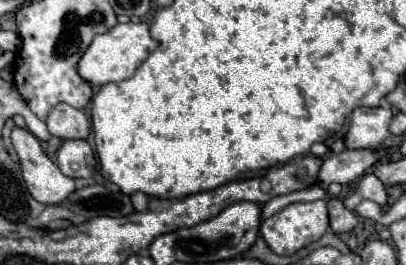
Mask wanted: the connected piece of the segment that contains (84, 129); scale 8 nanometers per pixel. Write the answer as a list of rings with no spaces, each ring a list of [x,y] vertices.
[[[57,104],[47,120],[47,128],[59,140],[87,140],[89,120],[83,110],[71,108],[69,104]]]

